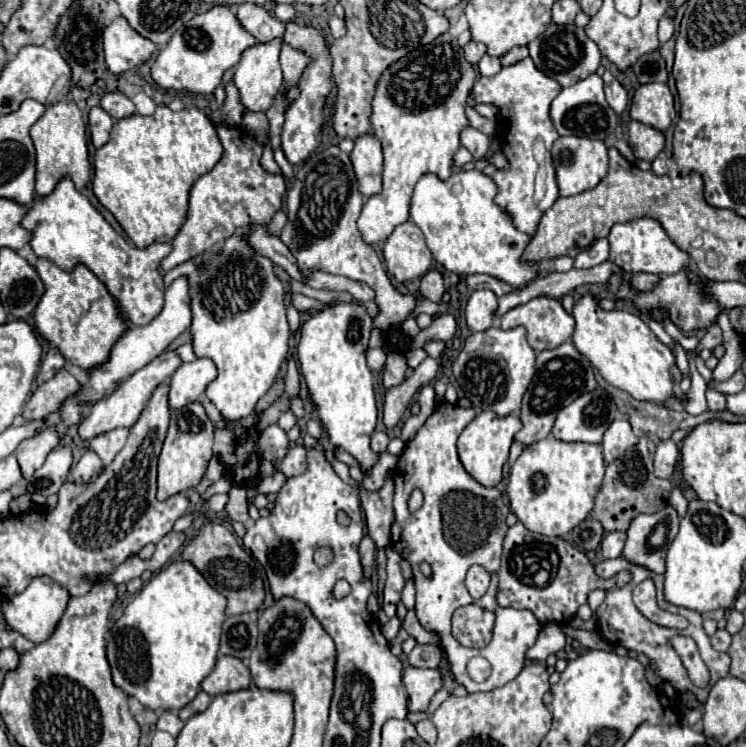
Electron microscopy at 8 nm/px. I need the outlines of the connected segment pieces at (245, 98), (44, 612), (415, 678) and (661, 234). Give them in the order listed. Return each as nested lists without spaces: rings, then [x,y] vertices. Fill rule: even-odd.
[[[280,40],[256,44],[242,54],[234,72],[234,84],[240,102],[248,112],[266,112],[282,86],[282,70],[278,62]]]
[[[40,576],[40,578],[34,578],[34,580],[26,586],[24,592],[14,594],[12,598],[4,600],[4,602],[2,602],[2,614],[4,614],[4,618],[6,618],[6,624],[8,624],[12,630],[20,632],[22,636],[26,636],[28,640],[32,640],[34,644],[40,644],[40,642],[48,640],[48,636],[54,632],[58,620],[62,618],[62,614],[64,614],[64,610],[66,610],[68,598],[70,598],[68,592],[66,592],[60,584],[52,582],[52,580],[46,578],[46,576]]]
[[[406,666],[402,684],[408,692],[408,712],[426,712],[432,696],[442,688],[442,674],[440,670]]]
[[[638,218],[624,224],[614,224],[610,234],[610,262],[622,268],[624,272],[650,272],[666,276],[670,272],[678,272],[690,260],[686,252],[682,252],[666,234],[662,224],[654,218]]]

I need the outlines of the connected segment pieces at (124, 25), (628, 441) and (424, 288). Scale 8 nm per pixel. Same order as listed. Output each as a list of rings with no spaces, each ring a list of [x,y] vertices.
[[[118,16],[104,30],[104,54],[106,68],[112,74],[124,74],[138,68],[156,52],[156,44],[140,36],[130,28],[130,24]]]
[[[614,420],[604,434],[604,442],[602,442],[604,460],[606,462],[616,460],[626,450],[630,450],[636,442],[638,442],[638,436],[634,436],[628,420]]]
[[[430,270],[420,284],[420,292],[424,298],[430,298],[432,302],[440,302],[444,294],[444,278],[438,270]]]

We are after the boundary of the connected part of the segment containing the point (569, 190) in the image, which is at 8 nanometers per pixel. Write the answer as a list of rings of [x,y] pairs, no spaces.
[[[562,136],[552,146],[552,164],[556,170],[560,196],[574,196],[584,190],[594,188],[608,172],[608,148],[602,140],[578,138],[578,136]]]

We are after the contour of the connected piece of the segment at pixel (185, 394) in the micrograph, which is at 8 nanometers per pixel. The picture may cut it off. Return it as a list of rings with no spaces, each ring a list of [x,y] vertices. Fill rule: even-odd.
[[[198,358],[196,362],[182,364],[170,380],[170,408],[178,410],[190,402],[196,402],[206,386],[216,378],[216,366],[208,358]]]

